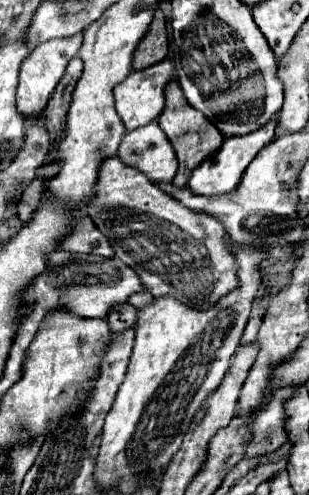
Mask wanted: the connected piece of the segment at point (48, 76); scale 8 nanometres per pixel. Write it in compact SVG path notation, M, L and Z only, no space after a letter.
M82 32L70 38L58 38L58 40L44 42L30 52L30 56L22 62L20 84L18 84L18 110L24 116L34 116L46 106L50 94L54 92L54 86L58 84L58 80L62 78L62 72L66 70L66 64L78 54L80 46L82 46Z

